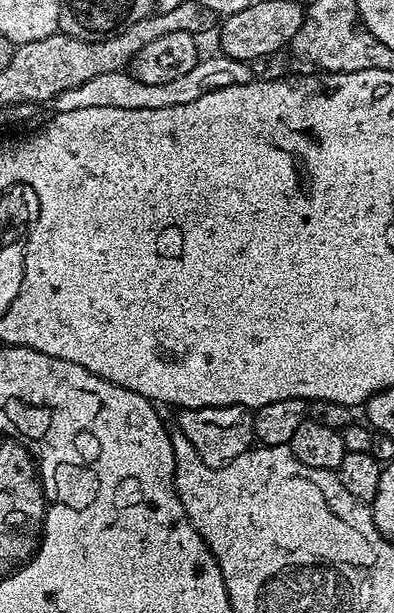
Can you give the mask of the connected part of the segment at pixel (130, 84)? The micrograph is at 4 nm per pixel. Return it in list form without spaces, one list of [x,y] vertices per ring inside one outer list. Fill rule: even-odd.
[[[214,55],[204,56],[186,75],[171,80],[170,83],[141,83],[141,79],[133,79],[129,71],[105,71],[105,75],[97,75],[81,83],[81,87],[69,87],[69,91],[61,91],[53,102],[55,113],[65,111],[81,111],[81,107],[121,107],[125,111],[145,111],[157,107],[177,107],[181,103],[193,103],[193,99],[201,99],[201,95],[209,95],[209,91],[217,91],[221,87],[248,85],[253,79],[252,66],[246,61],[238,61],[232,57]]]

